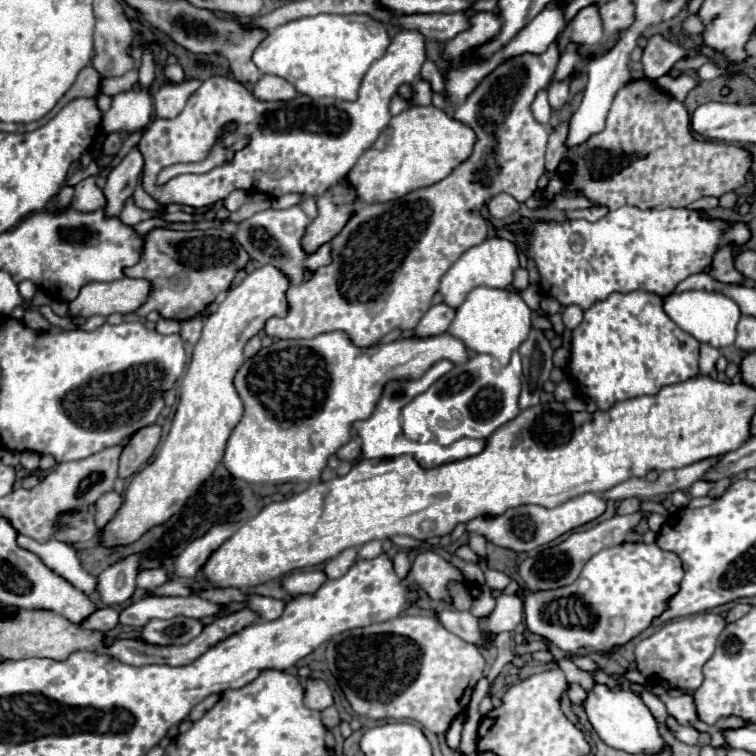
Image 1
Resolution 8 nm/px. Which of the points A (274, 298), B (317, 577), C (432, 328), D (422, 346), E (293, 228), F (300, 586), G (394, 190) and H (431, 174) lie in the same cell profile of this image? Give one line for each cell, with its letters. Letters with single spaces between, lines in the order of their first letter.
A
B F
C
D
E
G H

